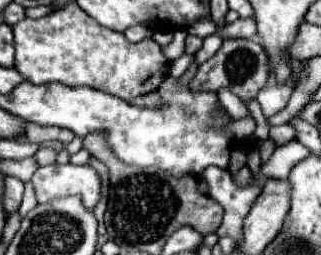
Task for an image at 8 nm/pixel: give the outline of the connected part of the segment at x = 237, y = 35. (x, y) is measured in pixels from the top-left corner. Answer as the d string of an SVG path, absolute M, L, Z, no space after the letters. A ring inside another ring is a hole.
M239 19L221 29L223 39L251 39L255 37L255 33L257 33L257 27L253 19Z

